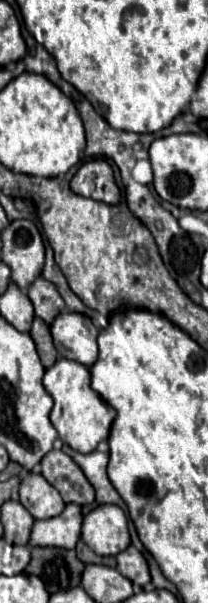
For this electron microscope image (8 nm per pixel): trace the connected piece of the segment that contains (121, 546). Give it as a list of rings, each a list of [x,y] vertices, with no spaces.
[[[118,505],[94,507],[84,517],[82,539],[98,555],[118,555],[130,545],[124,511]]]

